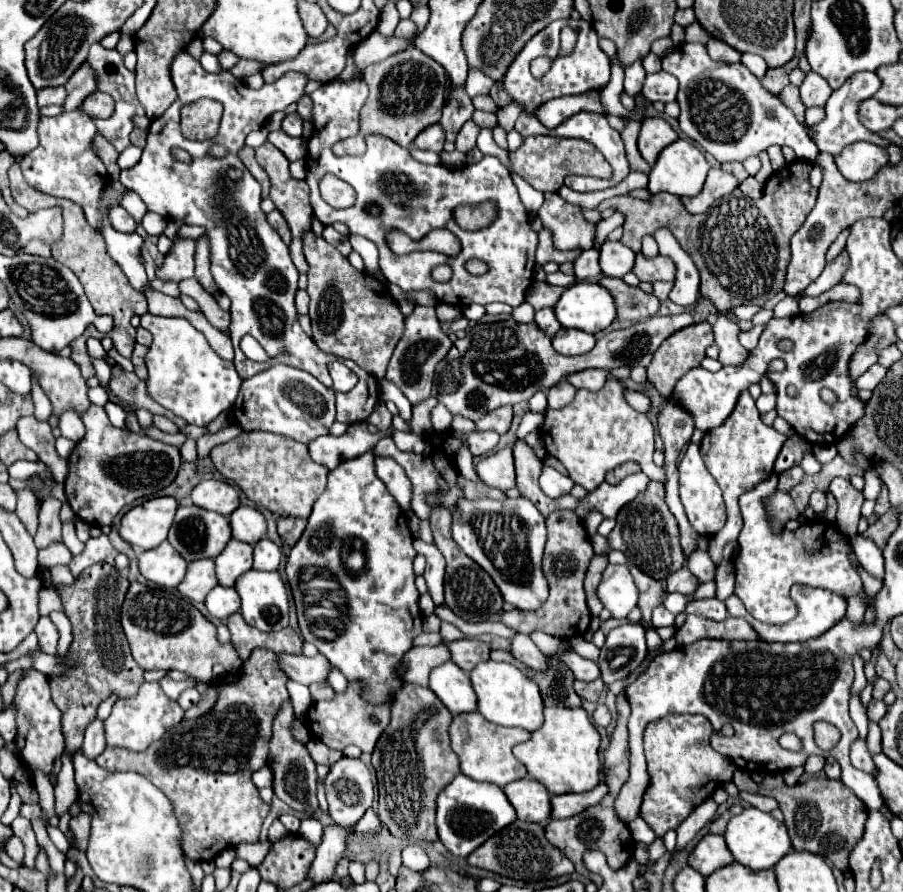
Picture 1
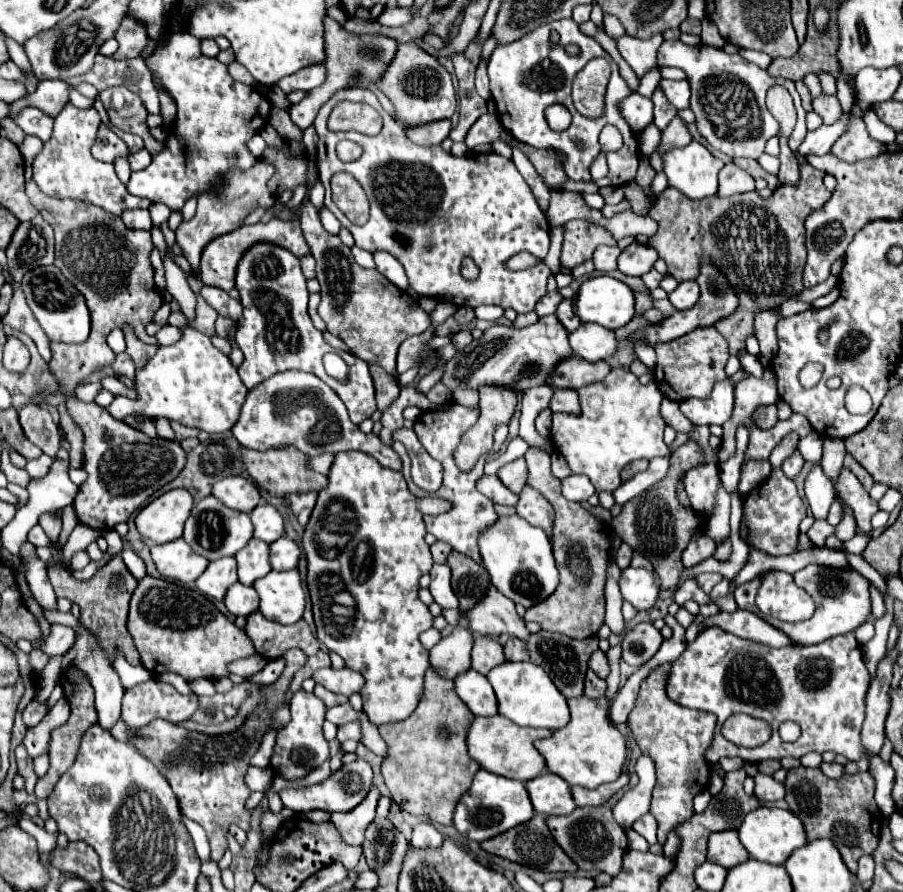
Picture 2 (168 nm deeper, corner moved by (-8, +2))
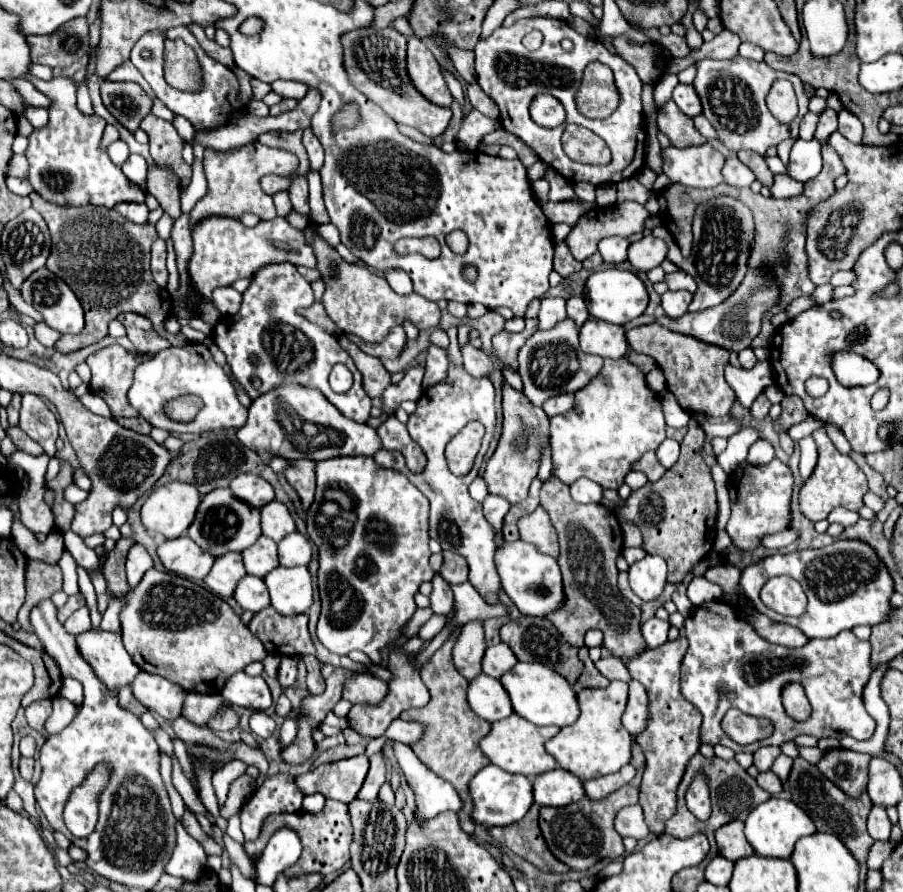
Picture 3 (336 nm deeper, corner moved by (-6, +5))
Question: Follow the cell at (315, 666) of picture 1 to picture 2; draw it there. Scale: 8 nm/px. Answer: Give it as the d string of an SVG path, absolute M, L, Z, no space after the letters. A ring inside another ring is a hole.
M320 668L312 674L316 684L322 684L324 688L336 692L336 694L346 694L350 696L352 692L360 692L362 688L362 674L350 670L350 668Z

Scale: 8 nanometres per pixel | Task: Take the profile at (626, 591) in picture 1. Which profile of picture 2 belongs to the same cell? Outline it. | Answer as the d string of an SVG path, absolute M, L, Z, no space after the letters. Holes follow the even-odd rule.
M626 568L620 574L620 592L636 610L648 610L658 600L658 582L642 568Z

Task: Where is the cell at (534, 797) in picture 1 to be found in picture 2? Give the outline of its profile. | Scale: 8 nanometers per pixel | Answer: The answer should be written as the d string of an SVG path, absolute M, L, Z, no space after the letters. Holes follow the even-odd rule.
M544 772L528 782L524 782L532 806L544 816L564 816L570 814L576 804L570 796L570 786L556 774Z

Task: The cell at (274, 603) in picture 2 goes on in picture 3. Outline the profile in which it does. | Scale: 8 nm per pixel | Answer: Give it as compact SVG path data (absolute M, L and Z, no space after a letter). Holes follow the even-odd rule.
M278 567L264 577L272 607L280 615L298 615L306 613L312 605L312 575L308 567L298 567L296 571L286 571Z

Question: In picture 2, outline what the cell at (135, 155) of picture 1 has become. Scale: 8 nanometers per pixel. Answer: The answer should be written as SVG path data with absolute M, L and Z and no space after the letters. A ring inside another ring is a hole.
M142 148L142 150L134 152L134 154L130 154L128 160L130 160L130 168L132 170L142 170L142 168L146 168L150 164L152 158L150 158L150 152L146 148Z

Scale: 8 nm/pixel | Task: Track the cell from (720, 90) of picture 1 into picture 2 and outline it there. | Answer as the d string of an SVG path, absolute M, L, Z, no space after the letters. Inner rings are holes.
M680 40L662 42L658 50L658 64L660 66L676 66L686 72L692 98L690 98L690 110L696 116L696 128L698 132L714 146L716 150L728 154L730 158L758 158L764 154L766 142L778 134L778 122L772 118L772 114L766 110L766 92L772 86L784 86L798 108L798 122L790 136L790 148L798 150L802 140L806 138L806 112L800 104L800 96L794 88L792 80L786 78L774 78L766 70L742 60L740 54L726 54L720 48L698 44L698 46L686 46Z

